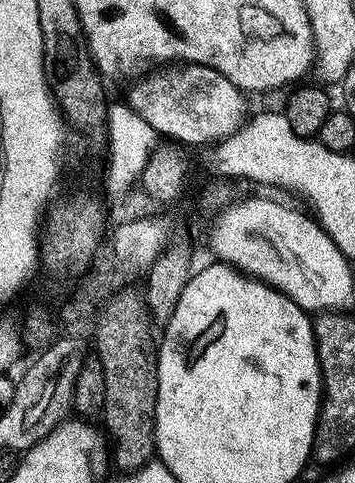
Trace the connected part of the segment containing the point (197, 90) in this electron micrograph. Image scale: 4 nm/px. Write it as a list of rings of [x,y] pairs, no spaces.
[[[198,63],[169,65],[154,71],[157,71],[154,75],[146,74],[141,77],[146,79],[136,80],[138,83],[130,89],[127,103],[147,125],[157,130],[158,136],[170,135],[168,138],[178,144],[201,147],[204,143],[216,145],[245,126],[250,114],[245,104],[246,92],[227,81],[223,73]]]

